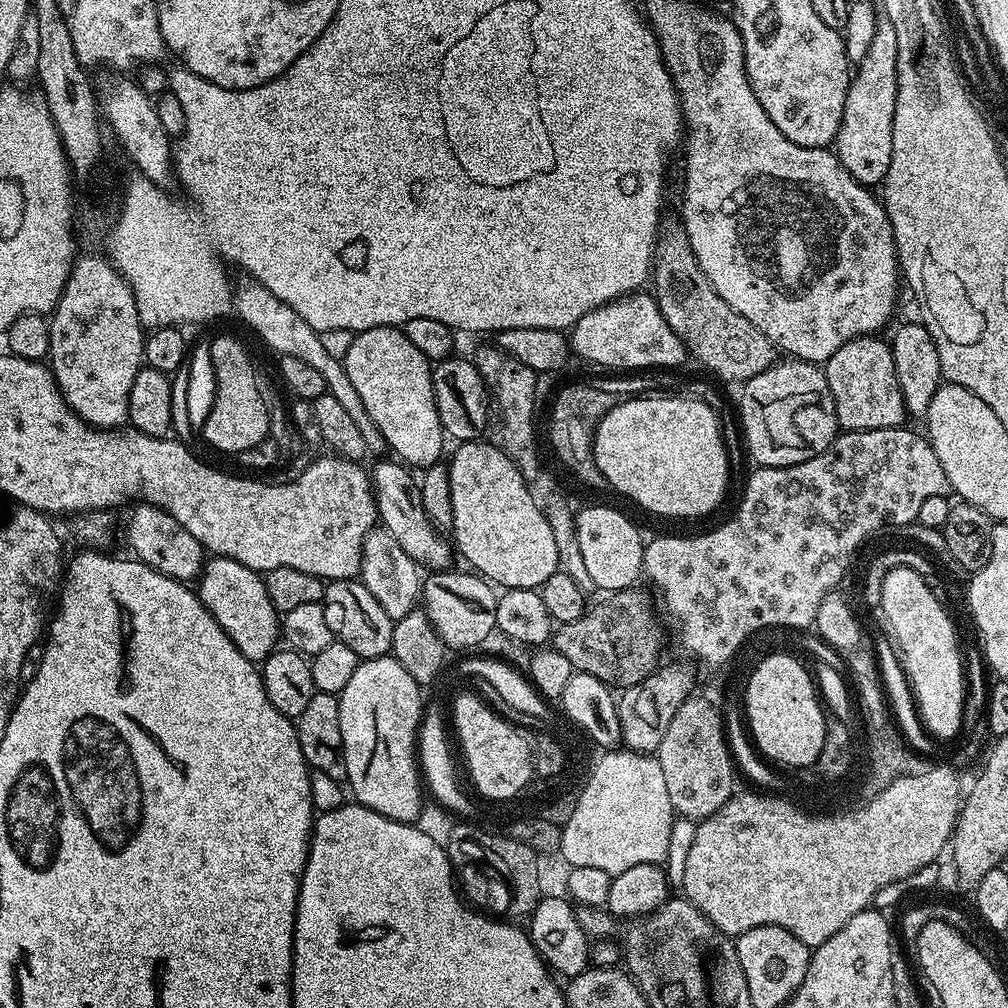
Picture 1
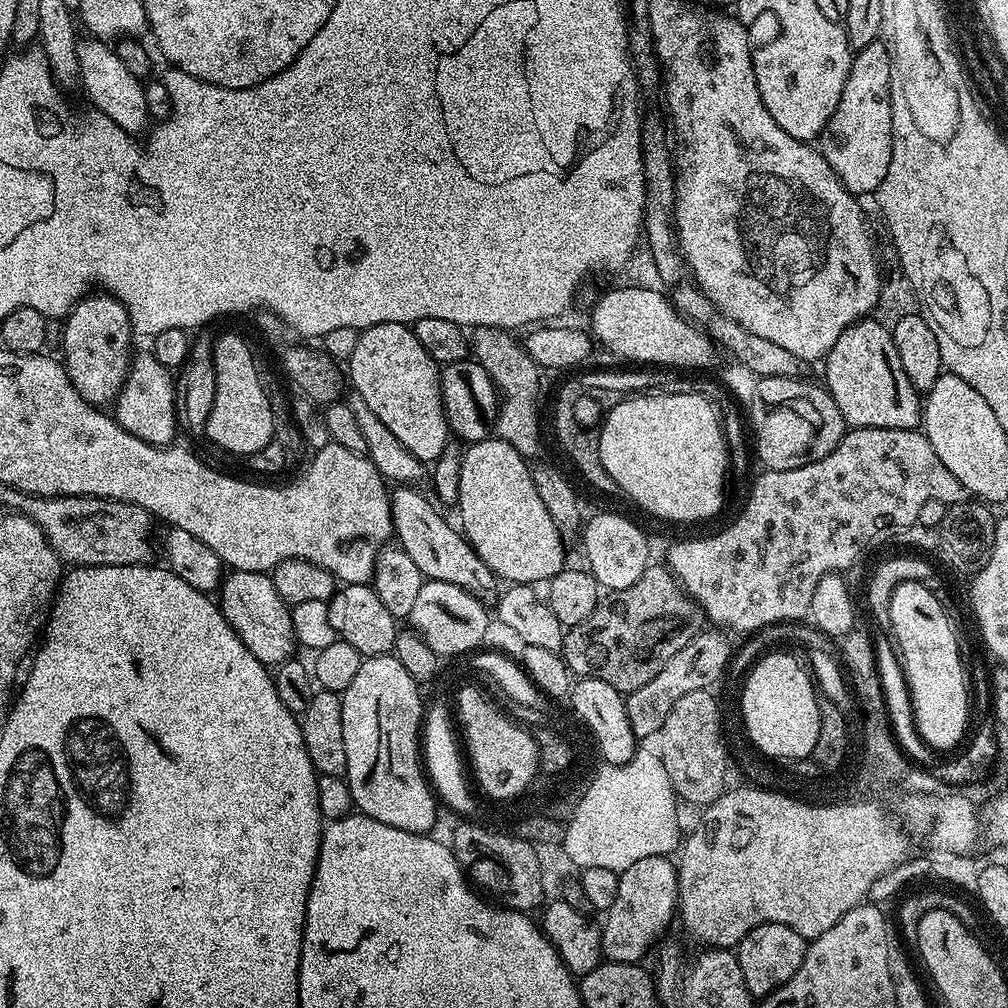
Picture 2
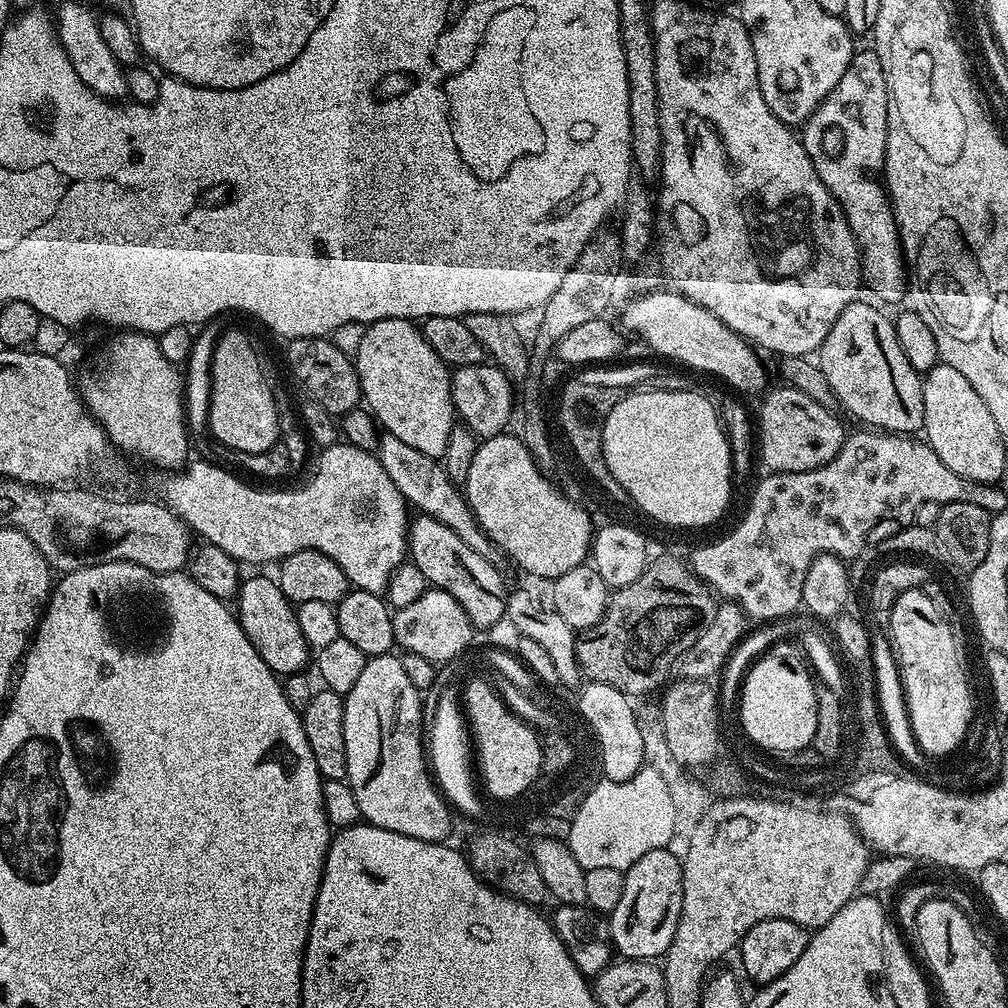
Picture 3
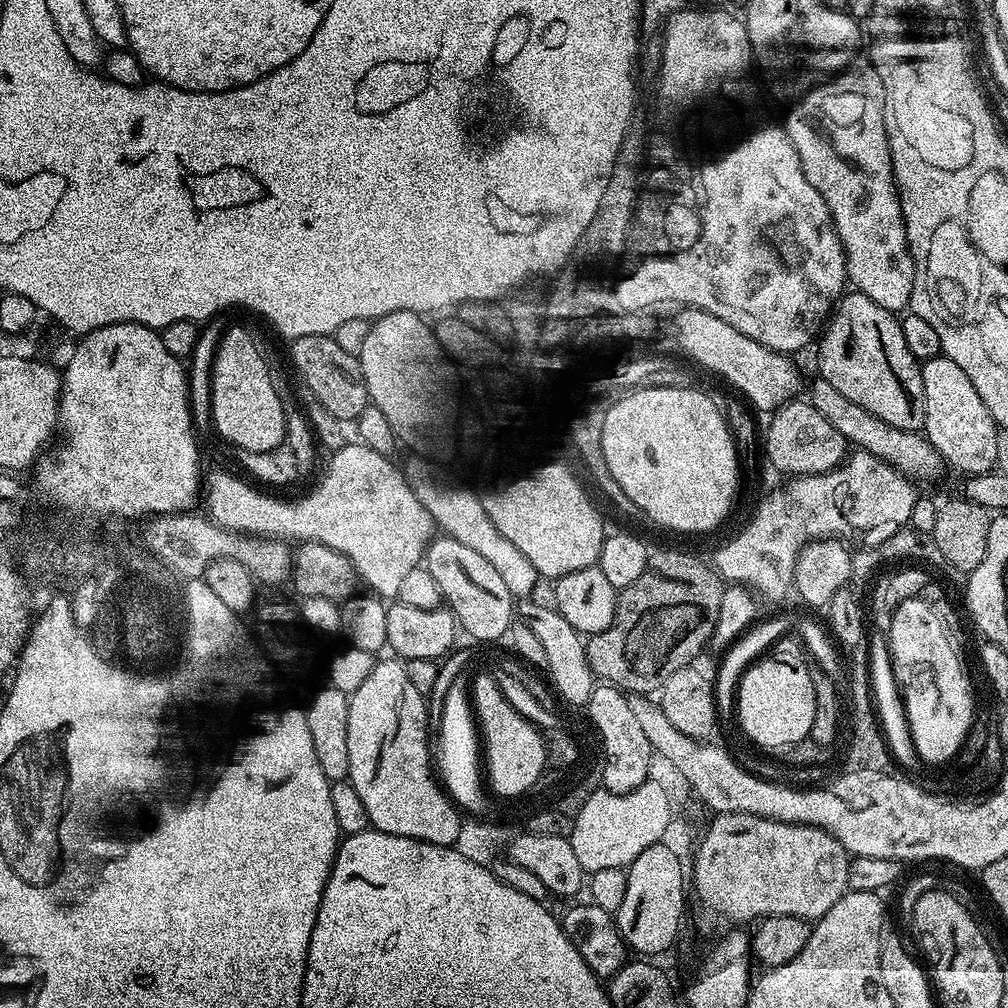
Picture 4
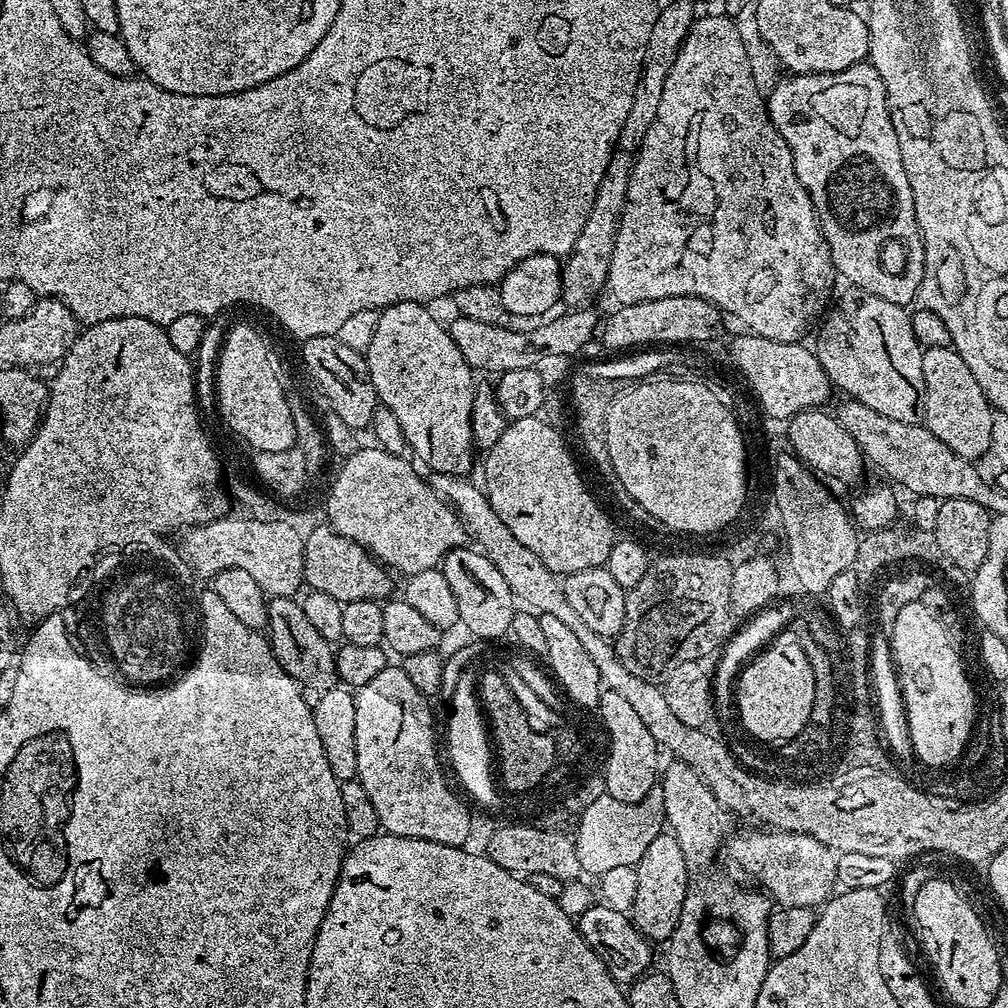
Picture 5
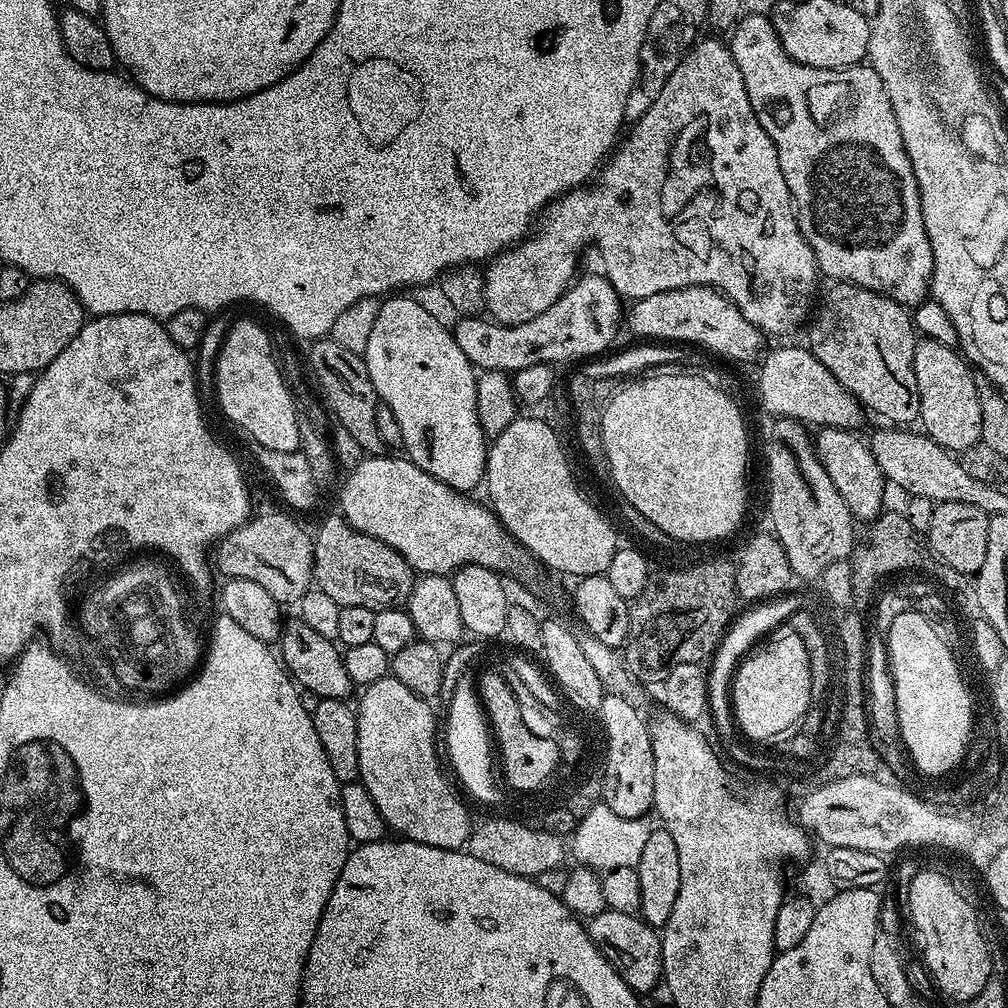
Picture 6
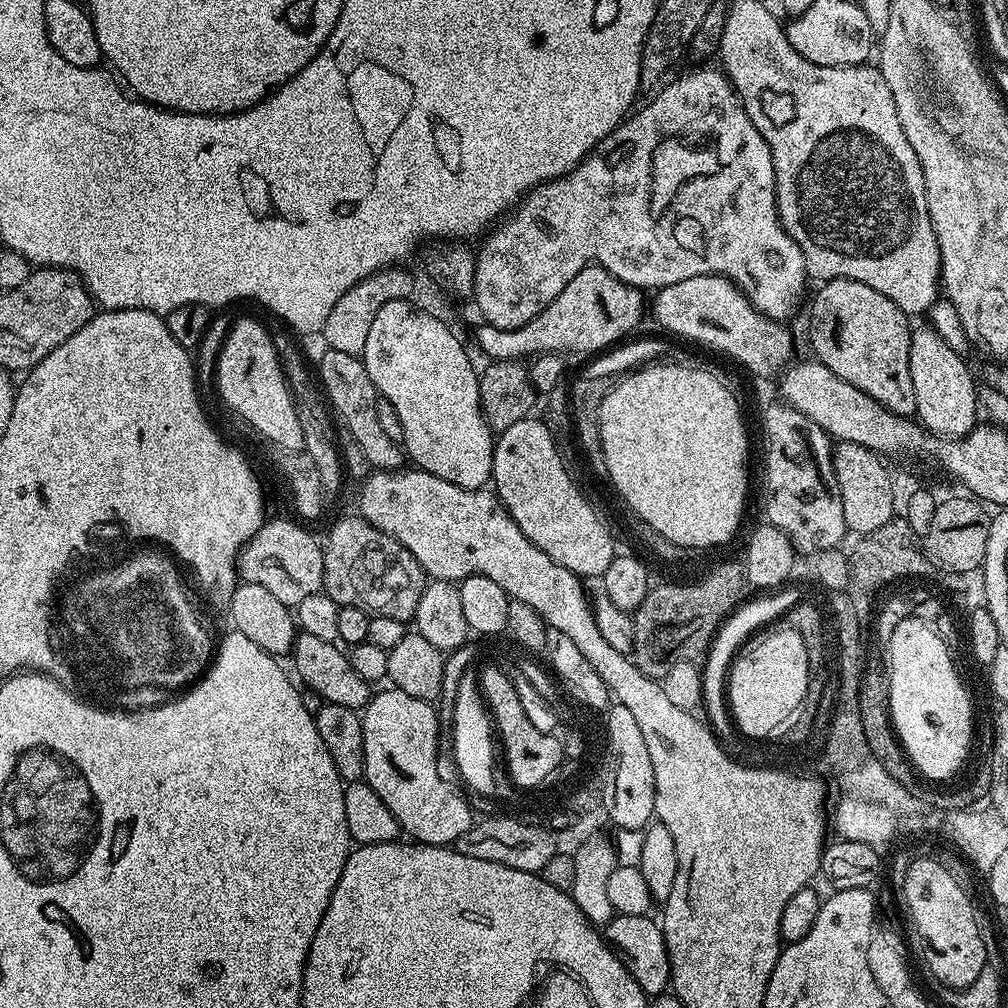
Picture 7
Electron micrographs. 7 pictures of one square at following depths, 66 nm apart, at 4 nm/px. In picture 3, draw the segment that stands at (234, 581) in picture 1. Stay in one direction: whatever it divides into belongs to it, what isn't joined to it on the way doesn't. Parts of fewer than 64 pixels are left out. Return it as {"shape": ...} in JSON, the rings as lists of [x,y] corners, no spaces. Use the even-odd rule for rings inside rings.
{"shape":[[[271,575],[252,576],[243,581],[240,591],[234,597],[234,611],[239,619],[250,646],[258,650],[262,662],[281,678],[303,673],[310,664],[310,649],[306,638],[302,638],[302,629],[294,605],[282,594],[280,585]]]}

